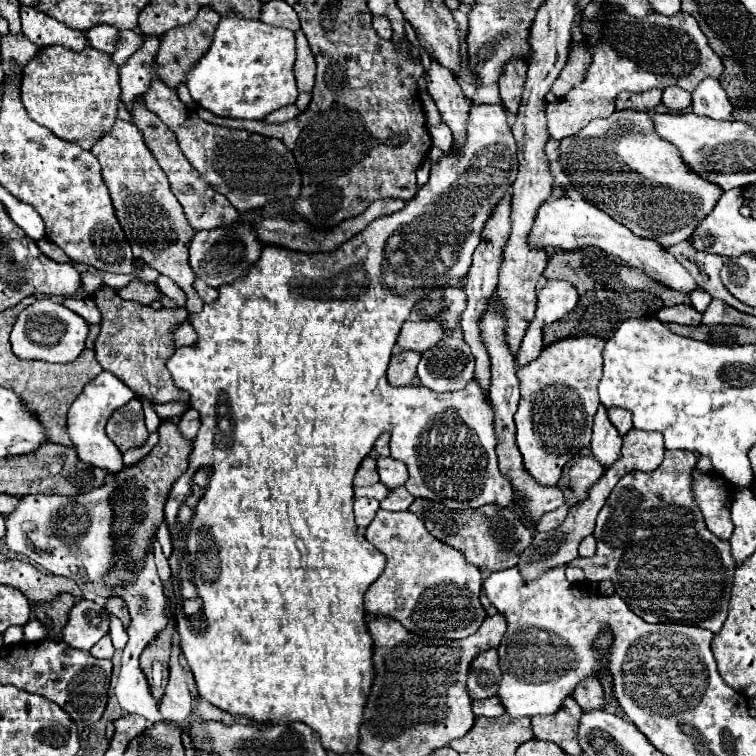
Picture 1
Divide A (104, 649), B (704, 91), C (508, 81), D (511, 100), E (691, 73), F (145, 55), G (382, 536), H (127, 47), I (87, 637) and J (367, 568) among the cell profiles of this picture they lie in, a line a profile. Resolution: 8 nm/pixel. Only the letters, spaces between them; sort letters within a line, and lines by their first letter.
A
B
C D
E
F
G
H
I
J

